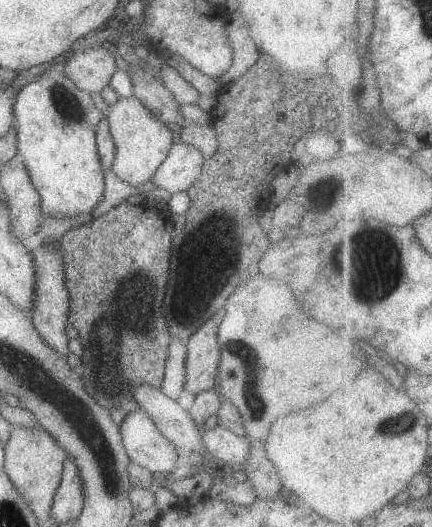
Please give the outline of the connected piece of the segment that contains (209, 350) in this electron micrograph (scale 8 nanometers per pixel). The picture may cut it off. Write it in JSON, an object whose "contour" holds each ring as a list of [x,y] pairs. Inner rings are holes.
{"contour":[[[221,308],[185,340],[184,389],[194,395],[215,388],[217,384],[220,348],[216,334],[223,315]]]}

